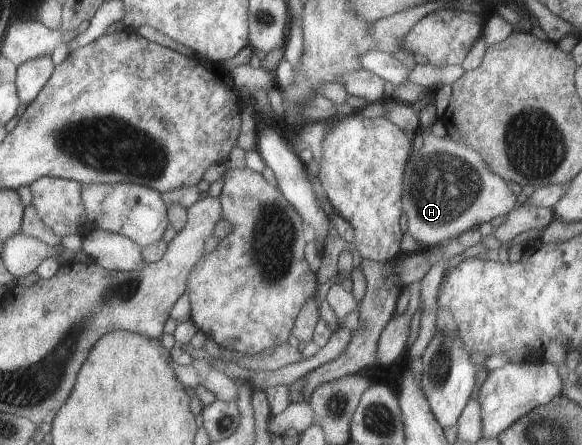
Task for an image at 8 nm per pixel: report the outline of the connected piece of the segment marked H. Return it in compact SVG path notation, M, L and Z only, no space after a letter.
M432 127L423 128L423 147L419 151L414 150L405 165L403 174L403 209L407 215L408 227L405 233L409 233L418 243L425 243L426 249L435 245L447 244L451 239L460 237L463 231L477 228L484 222L491 221L497 216L508 214L517 205L516 196L504 179L491 171L491 167L483 161L483 157L457 141L453 141L449 135L445 137L435 136L430 133Z

